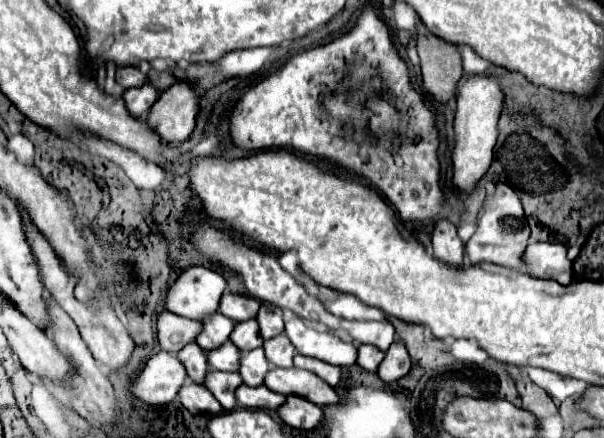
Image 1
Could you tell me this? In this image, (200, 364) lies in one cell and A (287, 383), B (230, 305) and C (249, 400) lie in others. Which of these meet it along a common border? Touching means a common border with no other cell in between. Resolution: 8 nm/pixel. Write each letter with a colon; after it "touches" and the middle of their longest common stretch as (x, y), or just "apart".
A: apart
B: apart
C: apart

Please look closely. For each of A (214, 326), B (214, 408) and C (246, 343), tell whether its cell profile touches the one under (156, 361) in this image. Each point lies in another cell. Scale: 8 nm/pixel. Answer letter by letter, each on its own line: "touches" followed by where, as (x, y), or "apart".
A: apart
B: touches (180, 389)
C: apart

